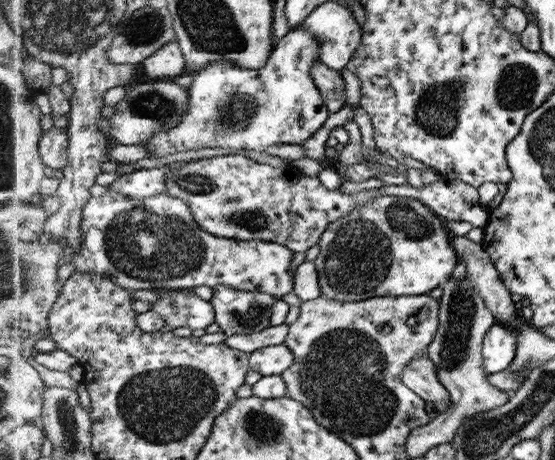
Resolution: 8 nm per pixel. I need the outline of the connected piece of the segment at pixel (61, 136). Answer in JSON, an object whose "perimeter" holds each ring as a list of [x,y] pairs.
{"perimeter":[[[52,128],[45,131],[42,142],[40,142],[40,155],[48,168],[64,170],[71,161],[70,128]]]}

